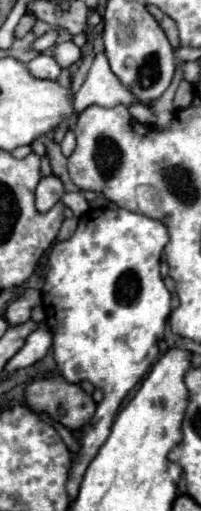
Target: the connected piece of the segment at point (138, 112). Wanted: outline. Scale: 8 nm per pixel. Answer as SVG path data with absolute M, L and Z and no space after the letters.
M136 103L129 106L128 110L136 121L152 126L156 124L156 117L147 106Z

